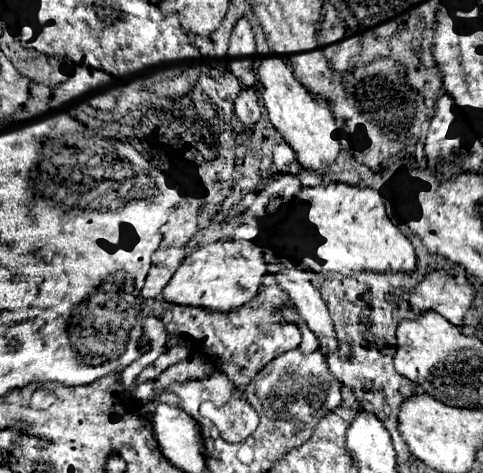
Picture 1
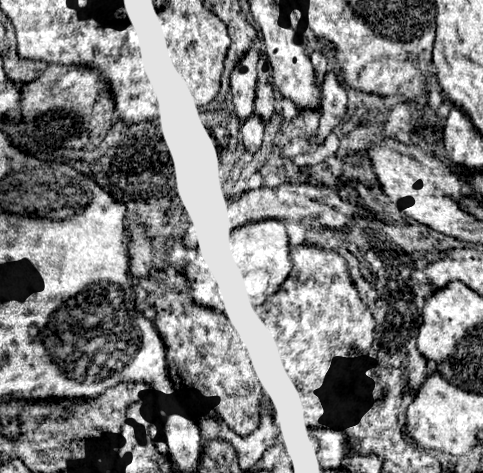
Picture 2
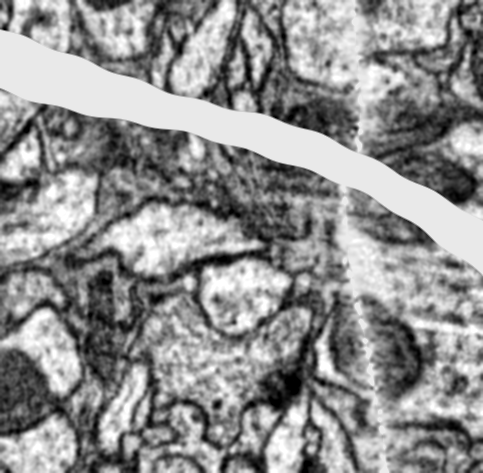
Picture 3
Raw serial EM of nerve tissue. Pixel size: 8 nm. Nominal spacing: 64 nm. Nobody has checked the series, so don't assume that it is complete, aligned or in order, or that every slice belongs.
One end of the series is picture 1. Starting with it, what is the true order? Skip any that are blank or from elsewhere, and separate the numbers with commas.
1, 3, 2

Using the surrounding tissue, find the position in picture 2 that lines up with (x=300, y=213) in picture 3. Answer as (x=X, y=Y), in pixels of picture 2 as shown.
(x=160, y=211)

